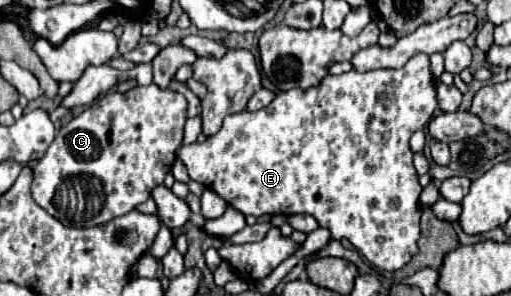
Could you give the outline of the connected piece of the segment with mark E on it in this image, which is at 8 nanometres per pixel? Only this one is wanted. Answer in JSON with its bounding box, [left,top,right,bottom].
[178,54,436,272]

